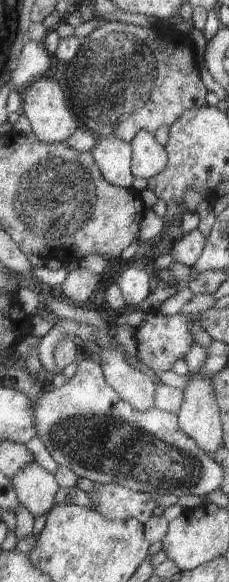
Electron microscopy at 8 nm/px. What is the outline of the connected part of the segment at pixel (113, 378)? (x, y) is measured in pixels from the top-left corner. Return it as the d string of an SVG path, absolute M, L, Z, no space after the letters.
M114 346L103 348L101 361L103 373L107 383L119 392L127 403L137 407L141 411L147 411L153 407L156 399L158 384L151 380L145 373L133 369L125 359L127 355L115 349Z

